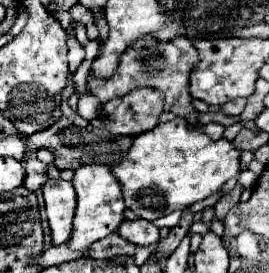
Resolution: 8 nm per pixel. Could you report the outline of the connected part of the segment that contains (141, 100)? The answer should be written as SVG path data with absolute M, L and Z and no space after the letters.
M134 88L130 94L106 102L102 106L100 120L104 122L104 126L112 134L138 136L142 132L148 132L148 130L156 128L158 126L158 118L160 118L162 112L164 112L164 94L160 94L160 90L156 90L156 88Z

